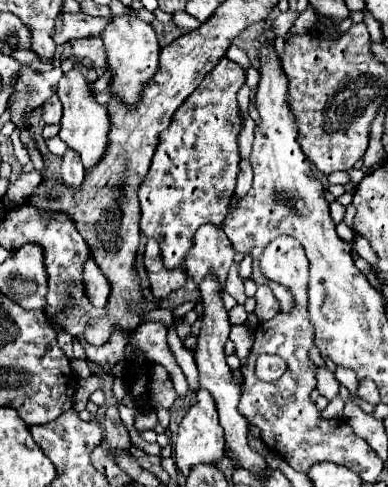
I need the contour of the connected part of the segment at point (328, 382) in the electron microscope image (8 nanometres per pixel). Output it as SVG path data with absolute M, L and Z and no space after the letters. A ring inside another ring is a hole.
M319 369L317 373L317 389L323 397L327 397L329 401L339 393L339 381L333 377L333 373L329 369Z

